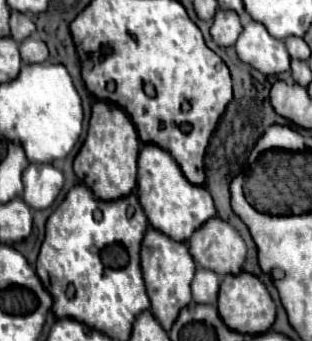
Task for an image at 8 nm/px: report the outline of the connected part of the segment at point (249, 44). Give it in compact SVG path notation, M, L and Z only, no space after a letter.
M253 19L245 21L243 33L239 35L235 49L237 57L243 63L255 67L265 75L277 75L289 69L289 53L283 41L271 37L269 31Z

